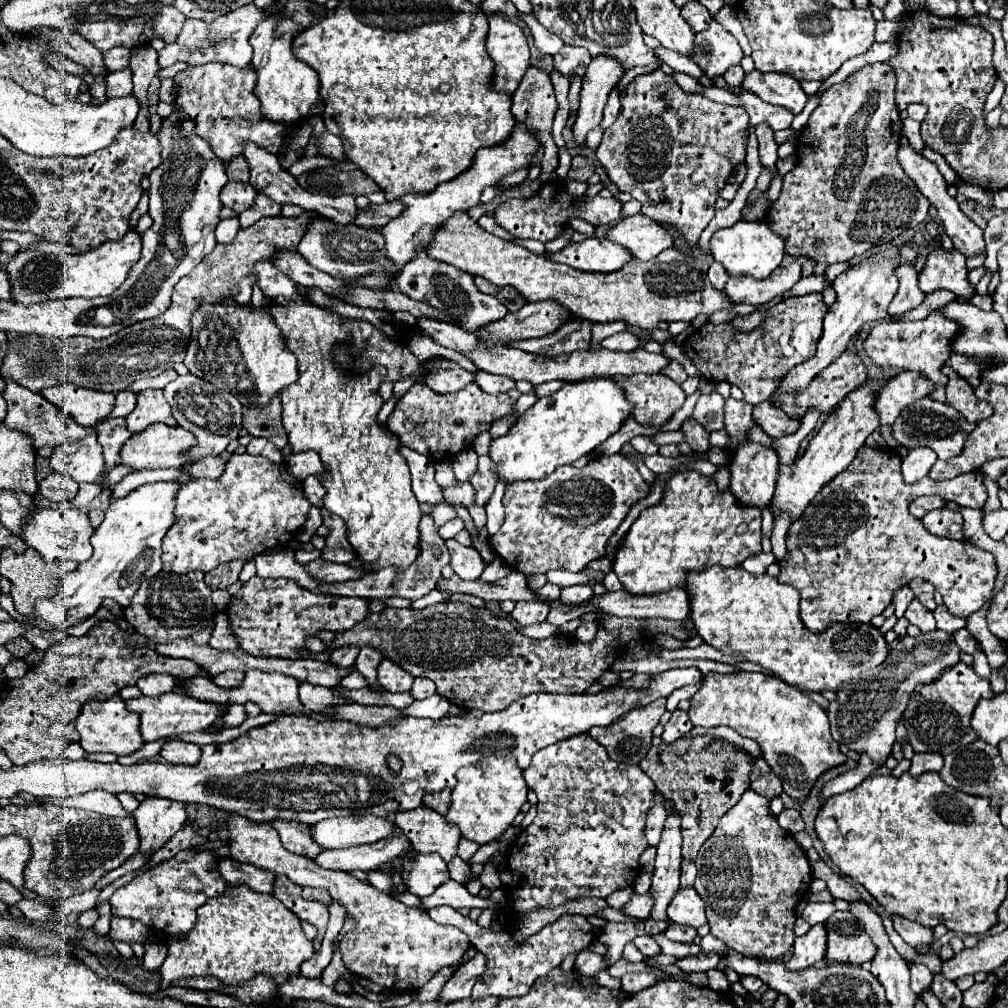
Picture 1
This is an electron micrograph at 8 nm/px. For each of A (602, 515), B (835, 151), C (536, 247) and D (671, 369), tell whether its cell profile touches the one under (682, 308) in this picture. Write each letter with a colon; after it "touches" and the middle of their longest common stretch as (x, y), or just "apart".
A: apart
B: apart
C: touches (528, 249)
D: apart

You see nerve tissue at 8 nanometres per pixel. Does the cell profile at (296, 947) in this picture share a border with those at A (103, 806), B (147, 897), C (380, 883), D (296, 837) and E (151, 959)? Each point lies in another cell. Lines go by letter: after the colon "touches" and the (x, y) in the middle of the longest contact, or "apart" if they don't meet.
A: apart
B: touches (195, 914)
C: apart
D: apart
E: touches (165, 957)

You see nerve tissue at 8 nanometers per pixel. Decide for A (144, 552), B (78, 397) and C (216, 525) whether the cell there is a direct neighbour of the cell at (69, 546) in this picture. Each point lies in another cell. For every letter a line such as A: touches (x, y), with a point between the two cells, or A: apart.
A: touches (90, 545)
B: apart
C: apart

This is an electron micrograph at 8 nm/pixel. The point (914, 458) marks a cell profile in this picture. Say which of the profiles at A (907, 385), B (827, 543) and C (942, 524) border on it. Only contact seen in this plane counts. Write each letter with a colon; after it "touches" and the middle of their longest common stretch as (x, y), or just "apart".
A: apart
B: touches (902, 475)
C: apart

